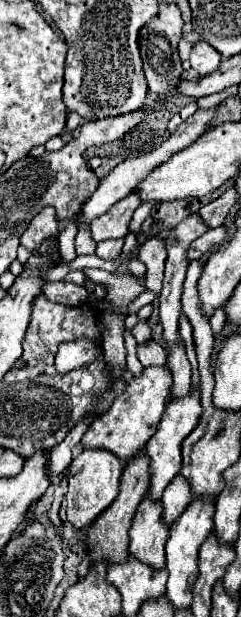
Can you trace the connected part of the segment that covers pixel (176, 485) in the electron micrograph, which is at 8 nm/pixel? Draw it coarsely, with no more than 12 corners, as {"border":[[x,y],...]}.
{"border":[[173,477],[161,503],[167,525],[193,501],[189,483]]}

